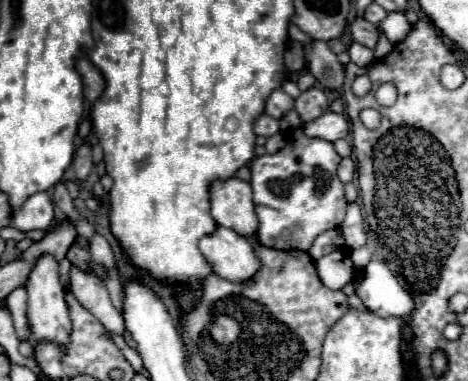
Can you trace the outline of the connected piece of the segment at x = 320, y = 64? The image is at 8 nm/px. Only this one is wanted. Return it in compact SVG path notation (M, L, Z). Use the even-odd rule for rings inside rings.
M313 40L305 50L305 60L309 66L309 72L331 90L341 88L343 84L343 64L337 60L337 56L329 50L327 42ZM325 70L331 70L331 78L325 78Z

